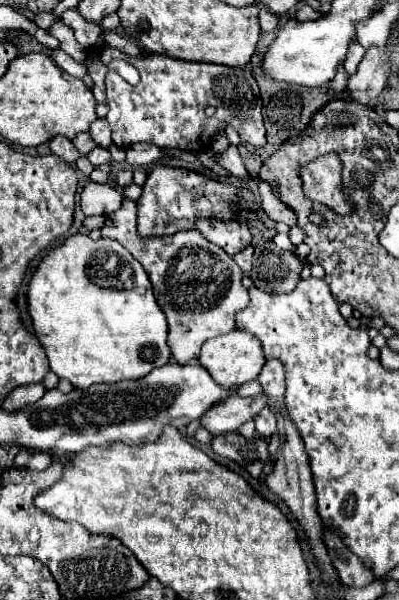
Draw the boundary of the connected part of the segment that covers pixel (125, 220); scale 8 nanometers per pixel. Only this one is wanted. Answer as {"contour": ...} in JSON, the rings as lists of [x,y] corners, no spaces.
{"contour":[[[122,200],[122,208],[108,214],[102,236],[118,240],[146,270],[158,306],[168,320],[168,346],[178,364],[188,364],[200,356],[206,340],[236,328],[234,316],[248,304],[248,290],[242,286],[242,270],[220,246],[210,244],[198,230],[184,230],[174,236],[144,238],[136,230],[136,202]]]}

